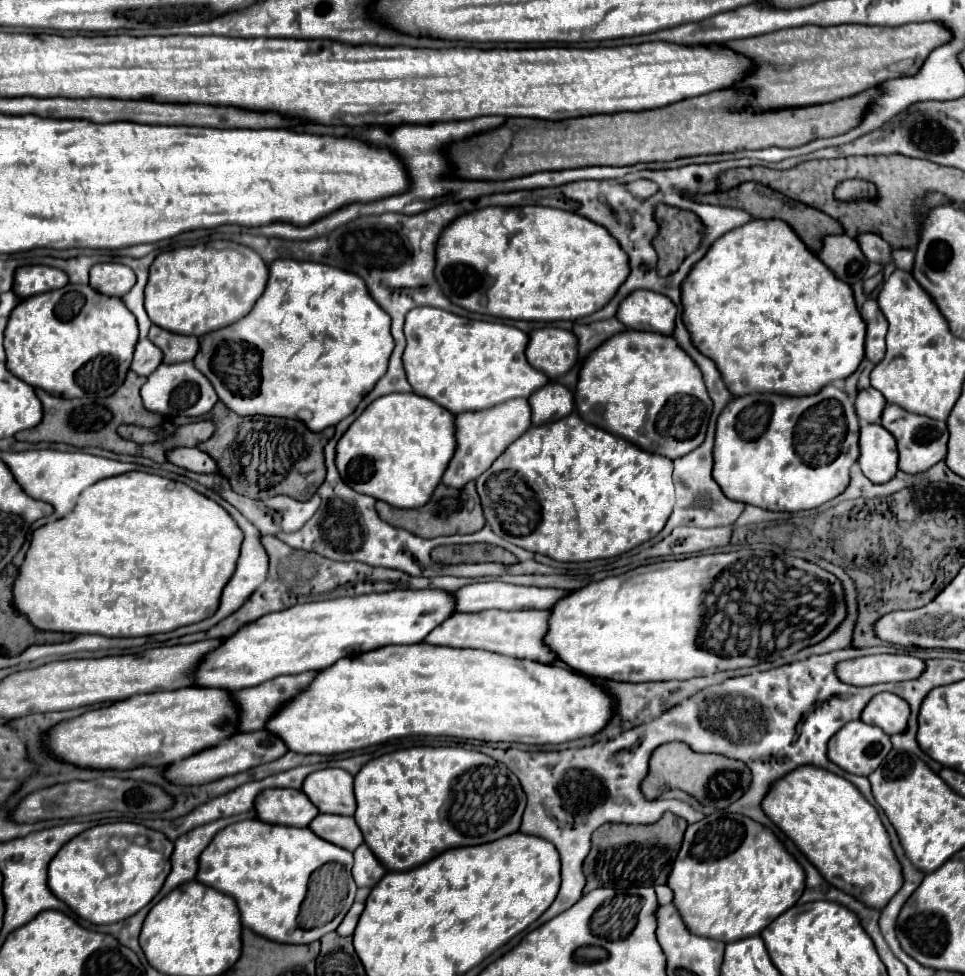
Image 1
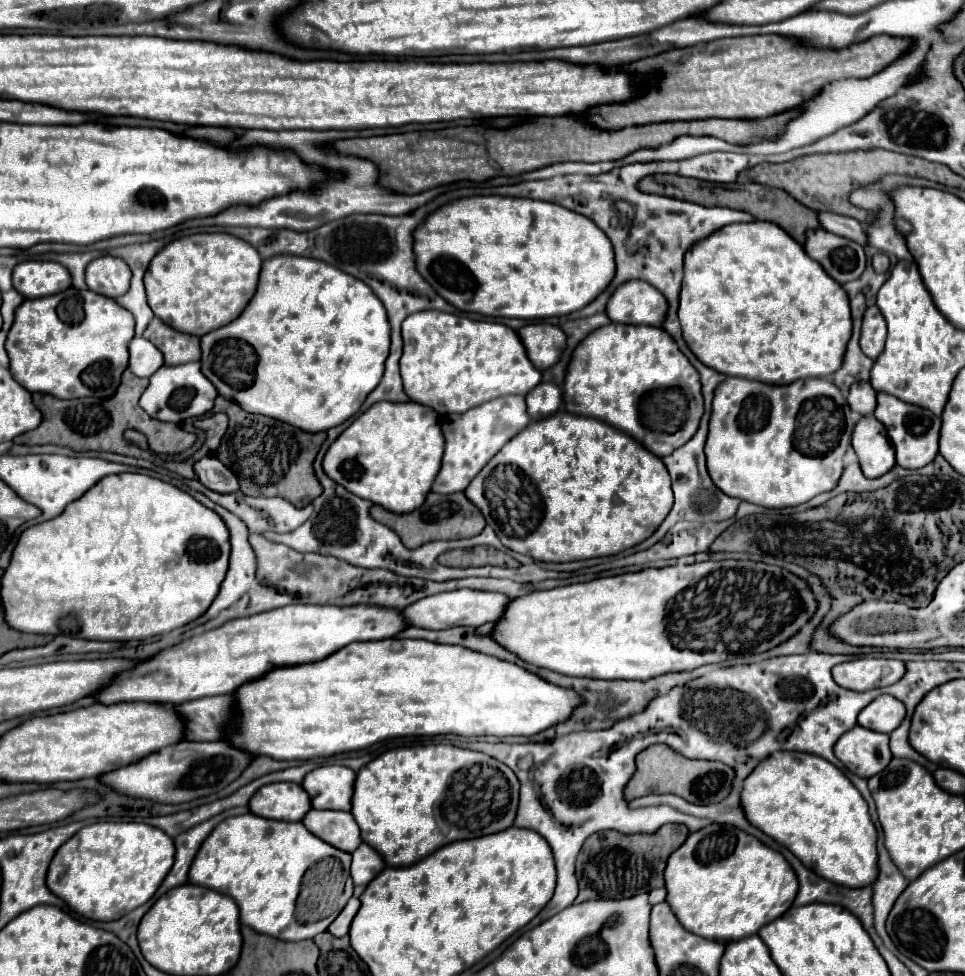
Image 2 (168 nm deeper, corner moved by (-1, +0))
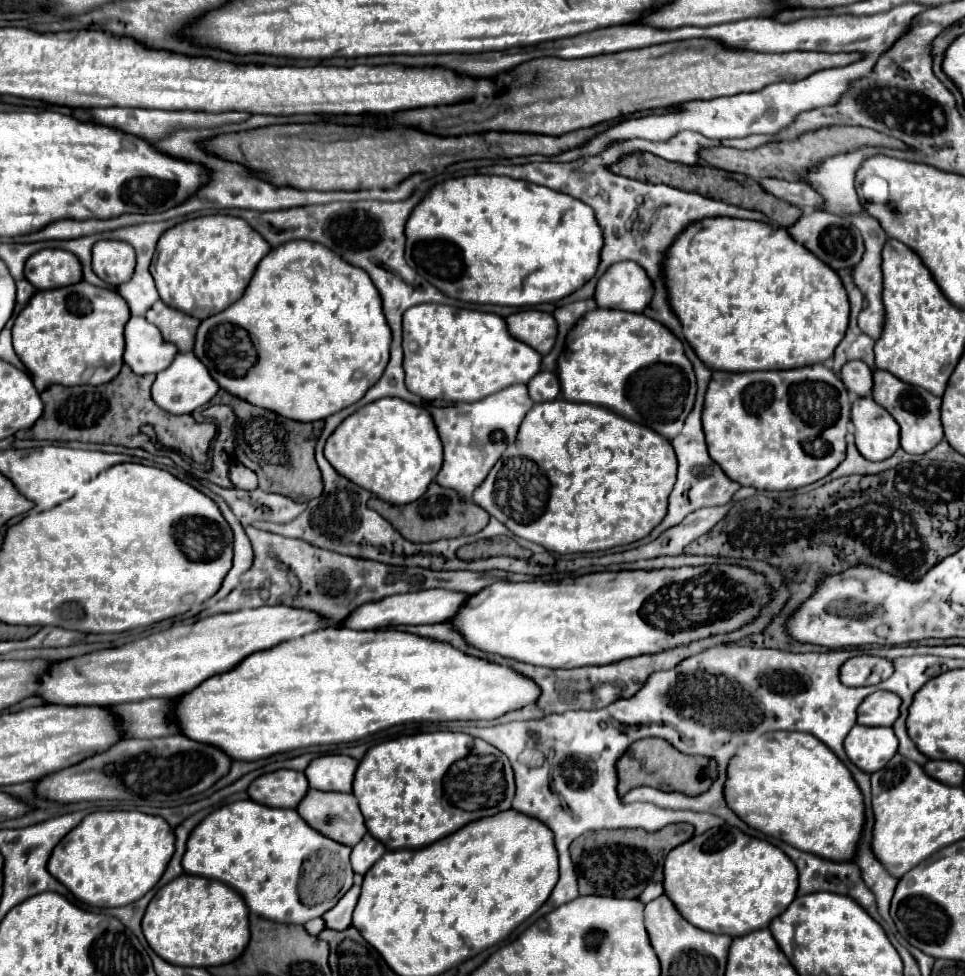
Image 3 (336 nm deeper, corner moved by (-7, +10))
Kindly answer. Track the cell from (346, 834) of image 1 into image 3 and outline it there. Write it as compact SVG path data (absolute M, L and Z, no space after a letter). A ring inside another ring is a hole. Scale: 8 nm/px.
M309 790L309 794L301 800L301 804L297 806L297 812L301 814L301 818L315 828L317 832L321 832L323 836L337 840L341 844L347 846L355 846L367 832L365 828L365 820L363 814L359 810L359 804L355 800L353 794L341 794L341 792L319 792L319 790Z

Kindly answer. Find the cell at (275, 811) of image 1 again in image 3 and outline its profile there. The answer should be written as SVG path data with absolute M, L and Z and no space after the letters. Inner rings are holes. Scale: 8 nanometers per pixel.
M275 770L259 776L249 786L251 800L275 808L295 808L307 792L307 778L297 770Z

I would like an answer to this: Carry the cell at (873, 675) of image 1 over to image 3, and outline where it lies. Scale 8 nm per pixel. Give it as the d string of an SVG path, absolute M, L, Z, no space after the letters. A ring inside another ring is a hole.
M861 654L849 658L841 666L841 682L845 686L869 686L887 680L893 674L893 660Z

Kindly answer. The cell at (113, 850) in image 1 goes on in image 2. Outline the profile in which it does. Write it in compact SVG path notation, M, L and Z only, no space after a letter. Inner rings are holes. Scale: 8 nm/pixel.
M97 822L81 828L53 856L47 888L71 910L91 920L117 920L143 906L173 866L173 840L139 822Z

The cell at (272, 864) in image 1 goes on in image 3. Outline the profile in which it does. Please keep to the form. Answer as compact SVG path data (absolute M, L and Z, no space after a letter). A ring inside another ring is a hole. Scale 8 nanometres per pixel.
M239 800L211 812L189 836L183 868L189 874L219 880L235 888L247 902L249 910L261 918L283 924L305 924L311 918L323 916L319 906L307 908L299 902L297 878L301 862L315 850L329 850L349 860L351 848L317 834L297 810L269 808L253 800Z

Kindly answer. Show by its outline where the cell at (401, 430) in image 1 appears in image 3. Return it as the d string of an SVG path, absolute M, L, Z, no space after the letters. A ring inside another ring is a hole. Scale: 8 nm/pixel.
M401 398L375 400L345 418L325 444L329 464L351 482L391 504L421 498L443 464L443 444L431 414Z

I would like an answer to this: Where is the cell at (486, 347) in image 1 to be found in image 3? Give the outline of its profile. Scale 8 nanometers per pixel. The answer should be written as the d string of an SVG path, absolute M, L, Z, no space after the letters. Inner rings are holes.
M419 304L403 316L403 368L407 388L425 400L453 400L453 402L477 402L489 394L495 394L511 384L527 384L533 374L541 372L541 354L525 342L517 342L505 326L499 314L453 308L445 304Z

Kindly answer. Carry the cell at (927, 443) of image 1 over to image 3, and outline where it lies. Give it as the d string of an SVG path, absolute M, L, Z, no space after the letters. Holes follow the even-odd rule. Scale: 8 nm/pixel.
M875 370L875 386L873 386L873 398L893 414L895 422L901 426L901 448L907 454L925 454L933 450L943 440L943 426L941 426L941 398L933 396L931 392L909 386L895 378L893 374L885 370Z

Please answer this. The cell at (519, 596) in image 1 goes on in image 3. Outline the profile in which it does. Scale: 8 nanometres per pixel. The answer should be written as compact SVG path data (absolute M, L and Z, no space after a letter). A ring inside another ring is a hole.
M421 590L421 592L409 592L409 594L397 594L391 598L383 598L379 602L369 602L359 606L349 614L345 620L345 628L351 630L377 630L377 628L389 628L399 624L439 624L439 622L451 622L469 600L469 594L457 594L451 590Z

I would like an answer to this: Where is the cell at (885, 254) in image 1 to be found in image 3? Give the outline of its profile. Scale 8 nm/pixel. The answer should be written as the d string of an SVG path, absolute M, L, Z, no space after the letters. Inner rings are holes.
M765 178L761 180L761 186L773 196L809 212L817 210L825 202L821 194L815 194L815 190L803 182L785 182L785 180L775 180L775 178Z

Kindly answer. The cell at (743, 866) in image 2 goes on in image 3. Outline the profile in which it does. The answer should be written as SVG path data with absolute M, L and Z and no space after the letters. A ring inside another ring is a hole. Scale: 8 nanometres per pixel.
M725 824L693 836L667 854L663 886L687 922L701 930L735 938L765 928L793 902L797 866L777 846Z

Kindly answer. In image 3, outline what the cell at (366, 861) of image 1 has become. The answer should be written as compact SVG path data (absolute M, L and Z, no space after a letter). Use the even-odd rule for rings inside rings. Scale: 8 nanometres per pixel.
M365 834L357 846L353 846L351 852L351 864L355 874L367 874L367 870L385 854L383 842L373 838L371 834Z

